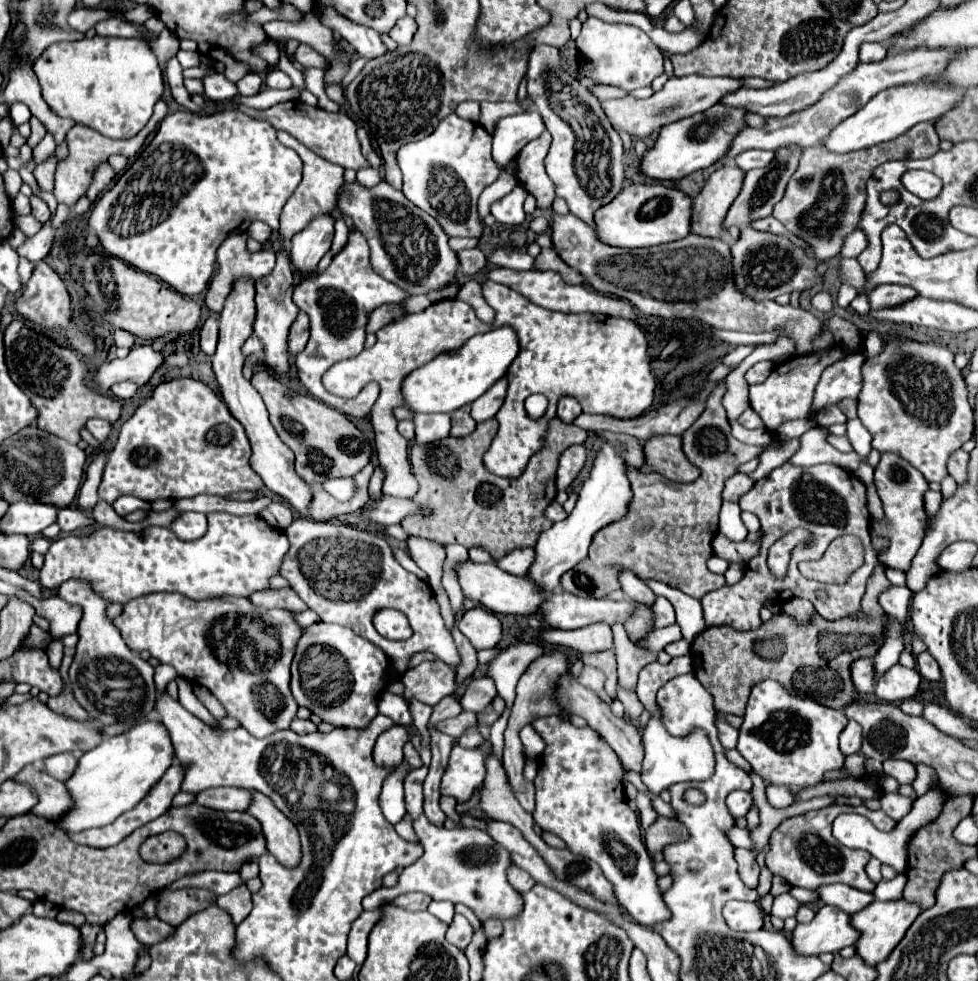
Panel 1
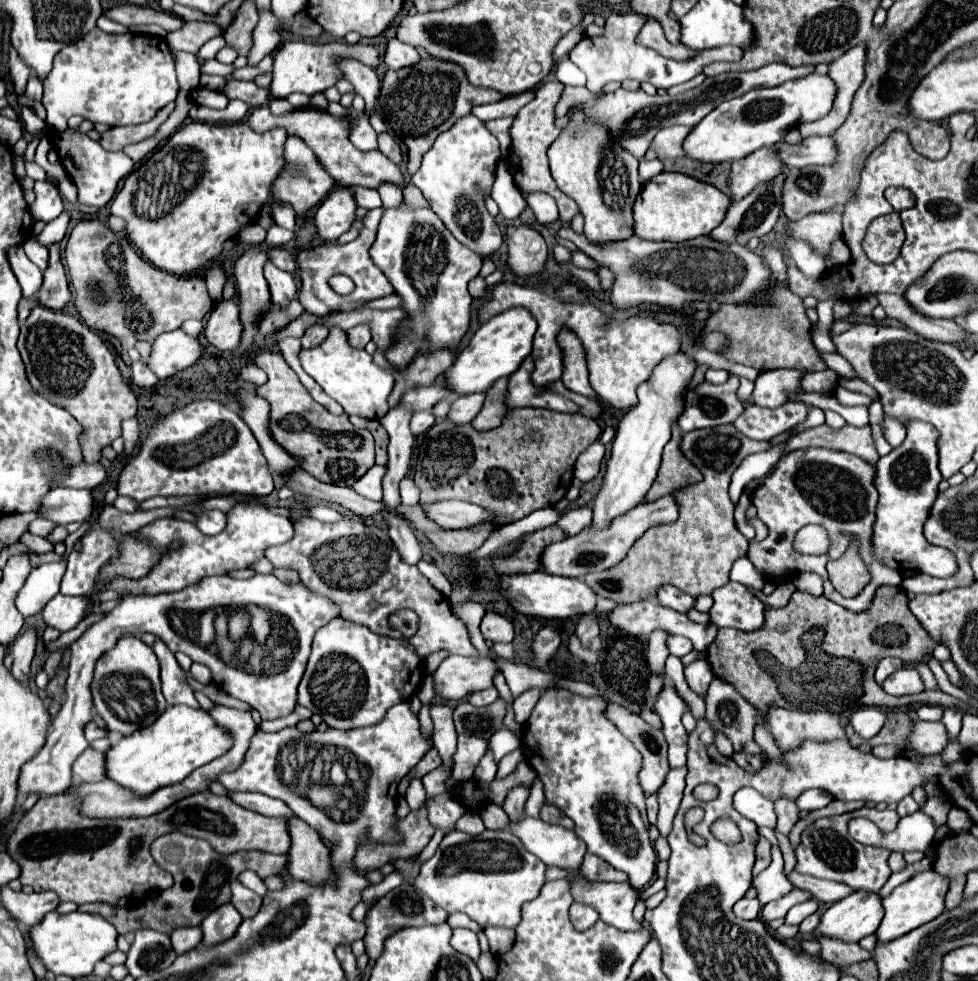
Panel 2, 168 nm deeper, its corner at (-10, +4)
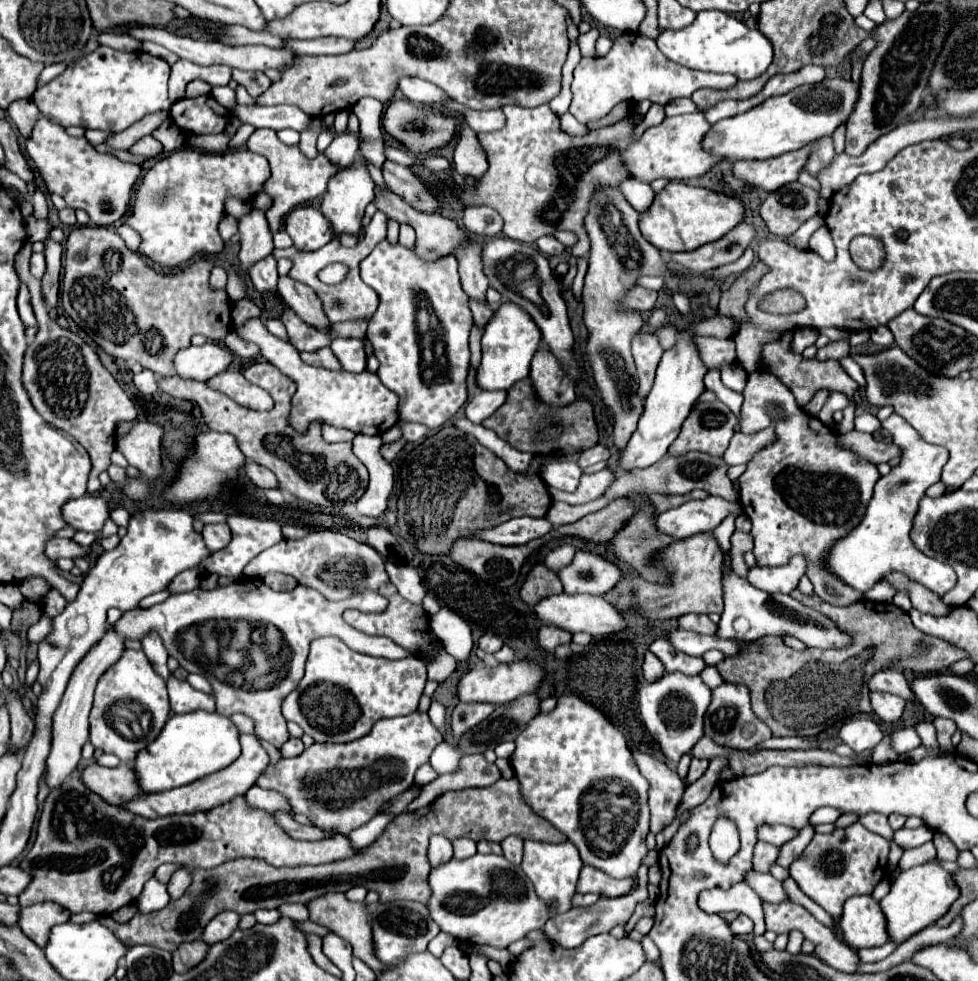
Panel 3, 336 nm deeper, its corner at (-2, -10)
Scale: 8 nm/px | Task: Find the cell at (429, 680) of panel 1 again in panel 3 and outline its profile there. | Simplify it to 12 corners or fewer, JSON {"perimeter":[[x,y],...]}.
{"perimeter":[[529,662],[481,666],[457,684],[461,702],[507,704],[539,690]]}

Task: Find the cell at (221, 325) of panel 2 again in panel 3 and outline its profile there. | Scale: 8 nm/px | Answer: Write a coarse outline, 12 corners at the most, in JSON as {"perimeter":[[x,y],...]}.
{"perimeter":[[231,332],[223,342],[235,356],[255,358],[259,346]]}

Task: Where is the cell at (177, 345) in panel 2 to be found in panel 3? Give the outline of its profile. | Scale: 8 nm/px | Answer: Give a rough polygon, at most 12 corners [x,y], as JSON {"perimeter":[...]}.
{"perimeter":[[223,344],[191,346],[175,356],[181,378],[209,380],[235,356]]}

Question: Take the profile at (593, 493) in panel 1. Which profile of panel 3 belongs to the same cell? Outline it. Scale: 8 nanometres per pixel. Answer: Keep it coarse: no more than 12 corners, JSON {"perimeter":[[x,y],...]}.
{"perimeter":[[689,320],[663,354],[623,470],[667,456],[705,390]]}

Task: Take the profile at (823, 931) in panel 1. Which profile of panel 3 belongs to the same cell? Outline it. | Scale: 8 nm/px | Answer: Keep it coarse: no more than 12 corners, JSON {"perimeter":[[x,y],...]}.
{"perimeter":[[871,894],[851,896],[839,930],[853,948],[889,942]]}

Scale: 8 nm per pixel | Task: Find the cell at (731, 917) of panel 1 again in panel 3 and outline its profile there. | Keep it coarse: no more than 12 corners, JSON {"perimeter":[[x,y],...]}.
{"perimeter":[[747,916],[731,922],[735,936],[753,932],[753,922]]}

